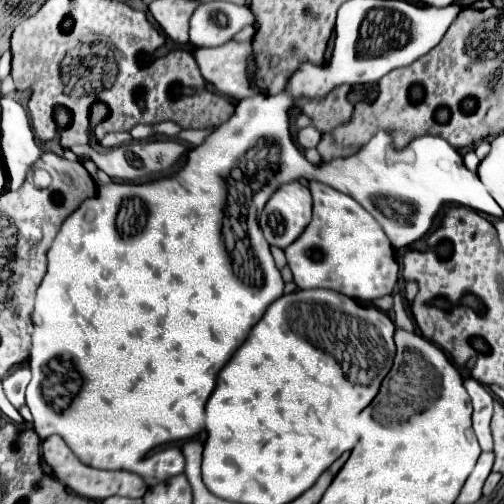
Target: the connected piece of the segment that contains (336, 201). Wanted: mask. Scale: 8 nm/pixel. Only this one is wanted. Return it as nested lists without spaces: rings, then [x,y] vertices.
[[[310,181],[308,187],[314,197],[312,221],[300,237],[284,249],[296,285],[300,289],[332,289],[362,301],[390,295],[398,281],[400,267],[394,247],[380,223],[346,193],[320,181]]]

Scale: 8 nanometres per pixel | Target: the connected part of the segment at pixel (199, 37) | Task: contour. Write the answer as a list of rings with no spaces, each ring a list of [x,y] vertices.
[[[226,1],[200,3],[190,17],[190,43],[200,47],[214,47],[230,41],[244,25],[252,25],[254,15],[250,7],[238,7]]]

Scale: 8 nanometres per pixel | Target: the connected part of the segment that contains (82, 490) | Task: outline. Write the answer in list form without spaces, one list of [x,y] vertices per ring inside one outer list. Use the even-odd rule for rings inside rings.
[[[50,435],[48,439],[42,441],[42,457],[44,461],[52,467],[54,477],[58,481],[62,481],[70,491],[74,491],[80,497],[86,499],[108,499],[114,495],[122,495],[122,497],[142,497],[146,491],[146,483],[140,475],[130,473],[130,471],[102,471],[102,469],[94,469],[90,465],[84,465],[74,453],[72,449],[64,443],[64,439],[60,435]]]

